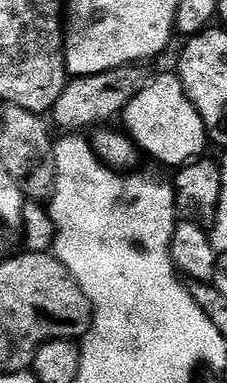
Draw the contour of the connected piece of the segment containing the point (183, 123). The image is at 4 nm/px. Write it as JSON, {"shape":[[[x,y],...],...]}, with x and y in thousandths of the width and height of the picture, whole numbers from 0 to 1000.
{"shape":[[[775,188],[705,193],[692,204],[683,196],[652,211],[643,230],[626,230],[626,240],[608,240],[546,285],[537,316],[542,337],[608,394],[652,399],[678,420],[753,439],[859,423],[925,381],[890,303],[872,303],[872,282],[855,282],[819,251],[793,196]]]}

